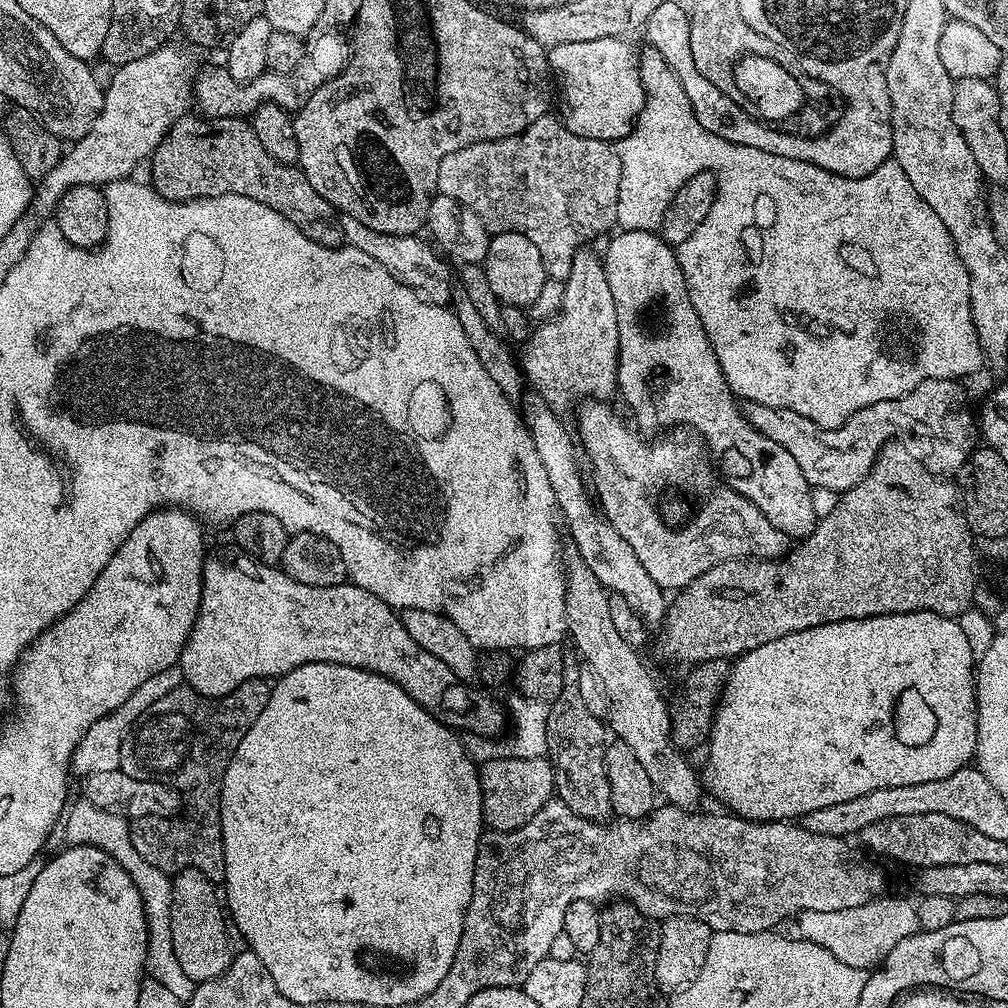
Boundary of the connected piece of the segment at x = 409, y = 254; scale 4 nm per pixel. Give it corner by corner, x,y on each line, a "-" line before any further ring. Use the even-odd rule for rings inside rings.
341,215
339,219
345,241
351,247
362,250
362,254
370,254
370,258
374,258
393,278
402,282
402,286
406,286
414,294
418,294
431,304
447,305
453,299
453,275
451,278
447,268
440,262
441,257
438,255
437,249
427,239
419,240
421,237
416,234
391,236
385,232
375,232
362,226
362,222
345,215
-
448,299
450,300
448,301

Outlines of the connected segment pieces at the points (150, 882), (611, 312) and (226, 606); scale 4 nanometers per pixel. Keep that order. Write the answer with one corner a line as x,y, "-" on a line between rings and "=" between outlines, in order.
80,798
77,800
77,804
73,803
68,808
72,814
68,823
68,838
81,841
82,846
94,846
98,850
110,854
110,858
114,858
114,862
118,862
118,866
122,866
122,870
126,870
126,874
130,874
130,882
140,880
139,888
144,888
142,902
148,900
148,904
144,907
144,914
147,916
148,922
170,922
173,880
160,875
156,866
146,862
146,858
142,854
138,854
138,850
130,842
128,831
124,829
124,822
118,818
118,814
98,810
98,806
94,806
86,799
=
585,246
583,248
579,248
576,253
574,254
574,262
570,262
570,274
566,277
566,279
562,282
562,288
564,288
564,293
560,296
560,313
557,314
556,320
552,320
549,322
549,324
540,324
531,329
530,335
527,340
523,341
522,348
524,348
524,353
520,356
520,364
522,367
524,367
524,376
526,379
529,380
530,383
532,383
532,388
534,391
533,393
539,394
541,397
544,398
544,400
548,402
555,402
554,400
576,400
579,398
579,396
588,396
584,398
591,398
593,401
596,402
608,402
611,401
611,396
615,394
616,392
616,380
618,381
618,373
620,371
620,335
618,334
618,318
616,311
614,310
614,296
610,294
610,282
608,281
608,271
604,268
604,261
602,259
601,253
599,251
597,252
591,252
591,247
=
216,556
207,557
207,579
203,581
200,593
200,614
196,623
191,625
192,632
178,665
183,683
198,694
209,696
211,692
224,692
230,696
232,684
237,684
244,676
262,674
279,678
298,666
318,662
365,668
367,672
376,672
395,683
398,683
402,668
414,666
414,656
422,646
406,634
406,626
402,626
393,608
374,594
351,582
338,586
306,586
294,582
294,578
275,567
259,562
251,566
252,572
246,573
244,580
220,581
224,576
223,562

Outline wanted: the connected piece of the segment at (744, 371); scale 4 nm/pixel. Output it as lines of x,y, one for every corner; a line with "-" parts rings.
667,68
662,76
654,74
654,78
656,81
652,82
647,82
648,76
640,78
641,88
644,89
643,108
630,135
618,140
615,145
620,164
616,224
625,232
657,231
667,204
690,176
702,171
716,175
716,200
710,206
710,212
699,223
694,234
676,246
674,251
686,278
686,286
692,293
694,310
706,330
706,338
732,393
746,402
794,411
802,416
802,398
810,394
810,364
824,364
824,356
872,356
872,372
880,372
880,356
904,356
904,364
912,364
912,370
908,370
912,372
912,387
908,384
908,378
906,384
902,384
907,392
926,379
956,380
960,376
970,375
979,366
982,353
968,305
968,271
962,258
958,258
958,250
946,226
942,226
942,218
938,218
938,214
934,214
934,210
930,210
930,206
920,197
918,190
914,190
899,162
894,158
888,159
868,177
855,180
827,172
810,162
794,161
756,150
753,146
732,143
703,127
671,69

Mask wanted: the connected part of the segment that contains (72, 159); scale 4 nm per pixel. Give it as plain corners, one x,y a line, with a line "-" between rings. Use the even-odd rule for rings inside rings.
169,42
162,48
155,48
150,54
134,62
126,62
115,69
112,81
103,89
104,101
101,112
94,119
93,128
85,137
75,141
63,153
60,160
44,176
39,177
33,193
32,210
40,216
51,217
56,211
56,203
74,186
103,186
113,184
133,175
132,167
139,160
147,161
152,152
162,142
162,138
172,129
172,124
189,111
188,103
194,100
194,67
192,56
184,48
175,48

